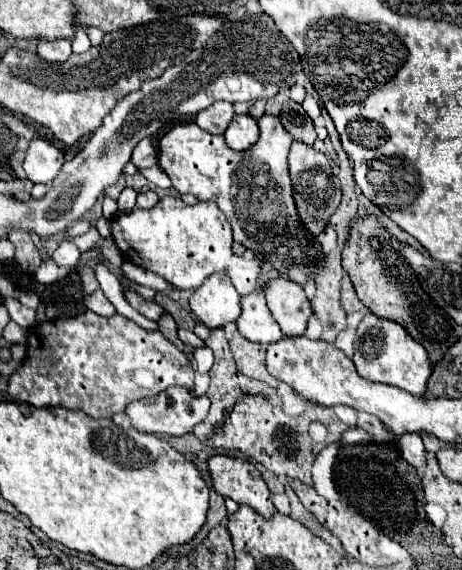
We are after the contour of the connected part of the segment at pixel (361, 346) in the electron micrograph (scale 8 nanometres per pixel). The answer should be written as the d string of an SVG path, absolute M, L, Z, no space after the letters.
M366 314L360 322L356 330L352 362L362 378L398 386L412 396L422 396L426 392L426 384L432 374L432 364L426 348L420 342L414 342L402 324L390 322L388 318L376 318L376 314Z

